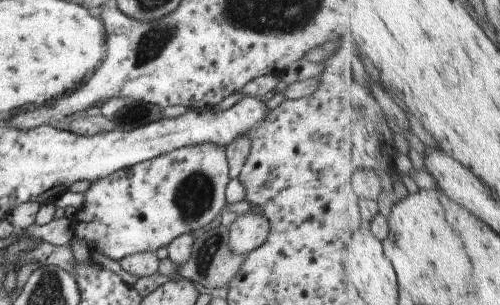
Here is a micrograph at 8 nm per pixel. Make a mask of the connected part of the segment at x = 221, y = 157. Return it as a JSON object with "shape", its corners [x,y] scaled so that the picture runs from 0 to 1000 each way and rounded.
{"shape":[[[392,469],[344,489],[336,505],[234,557],[176,603],[162,672],[142,715],[144,774],[168,793],[180,836],[188,823],[224,852],[238,856],[268,830],[308,830],[352,777],[420,734],[454,669],[448,626],[458,587],[448,475]]]}

